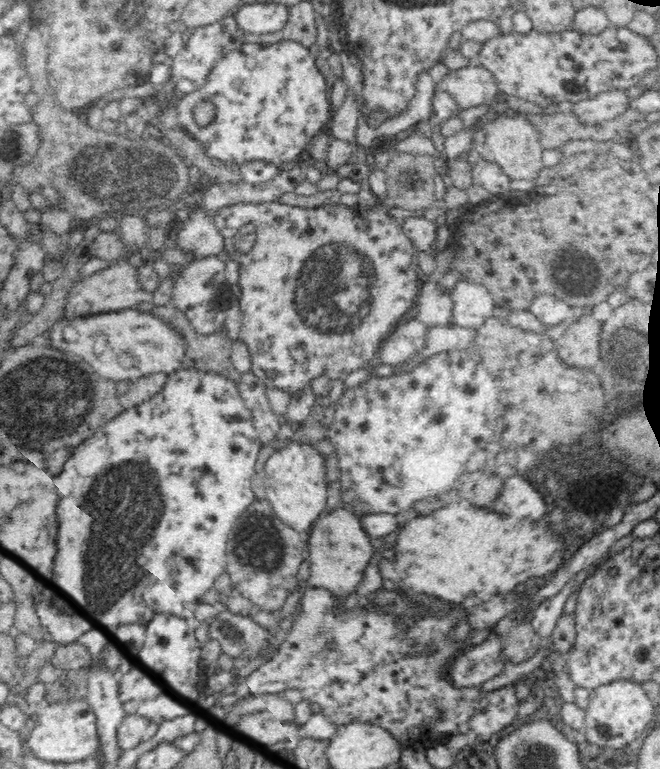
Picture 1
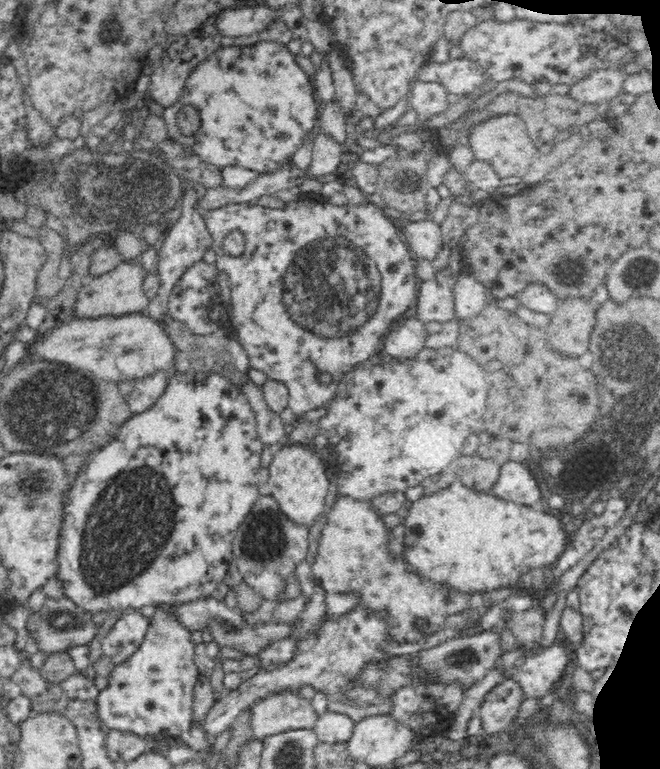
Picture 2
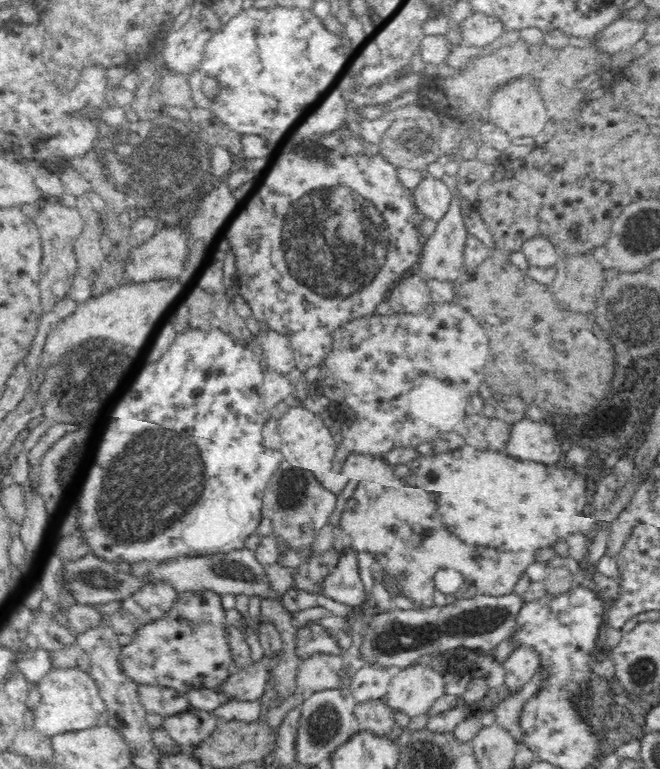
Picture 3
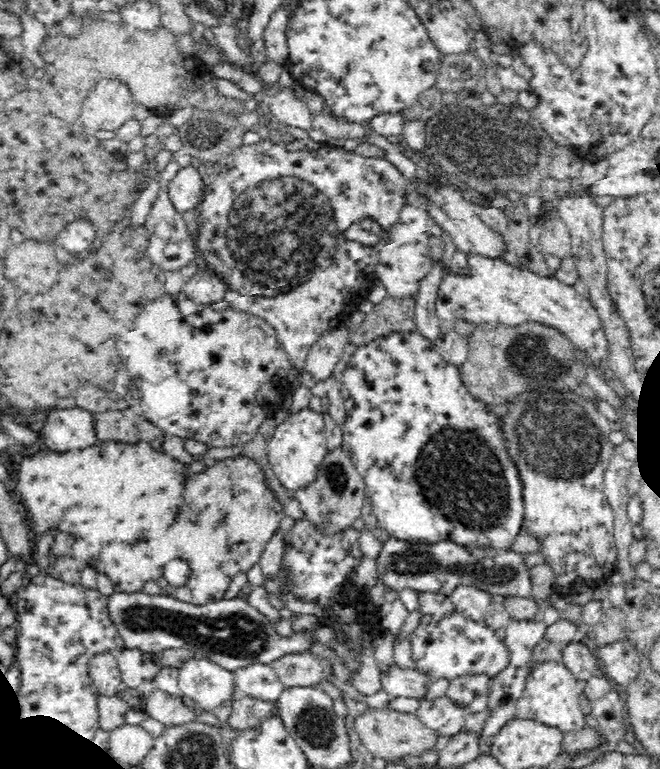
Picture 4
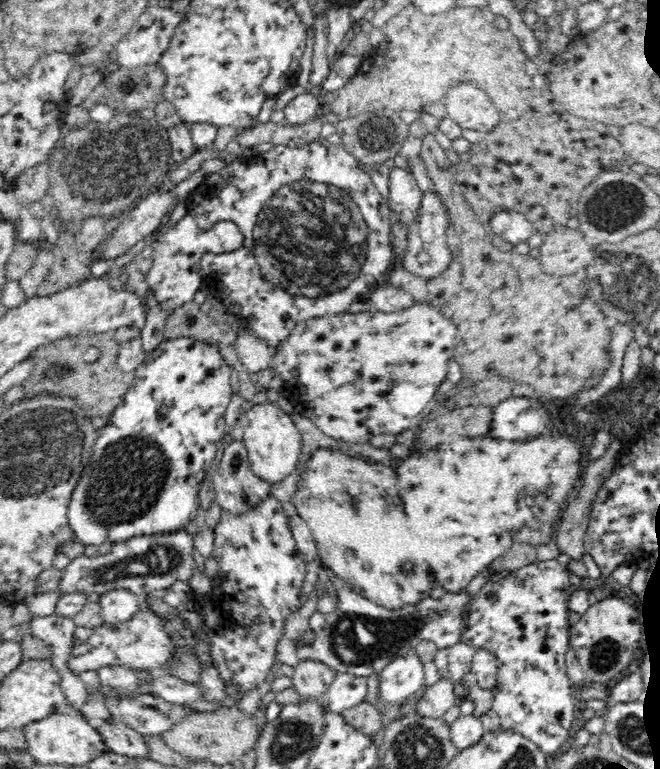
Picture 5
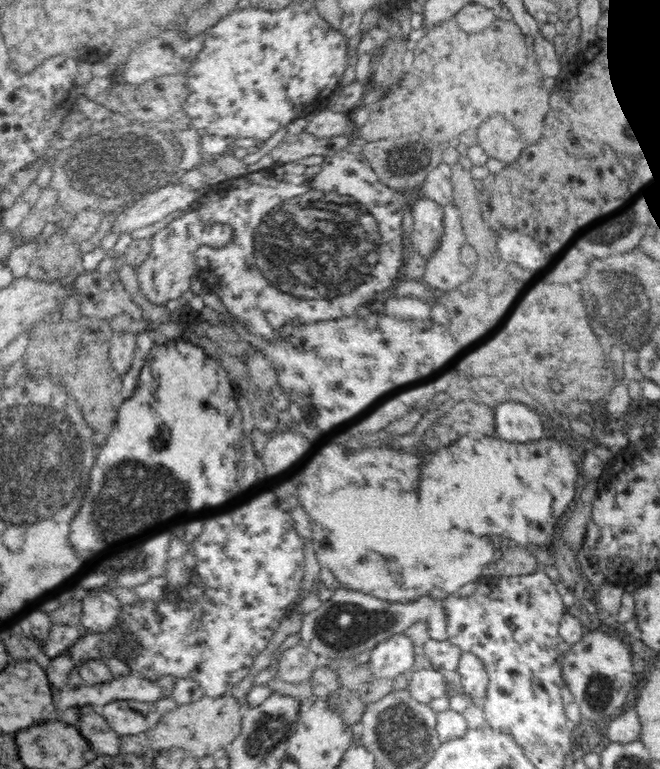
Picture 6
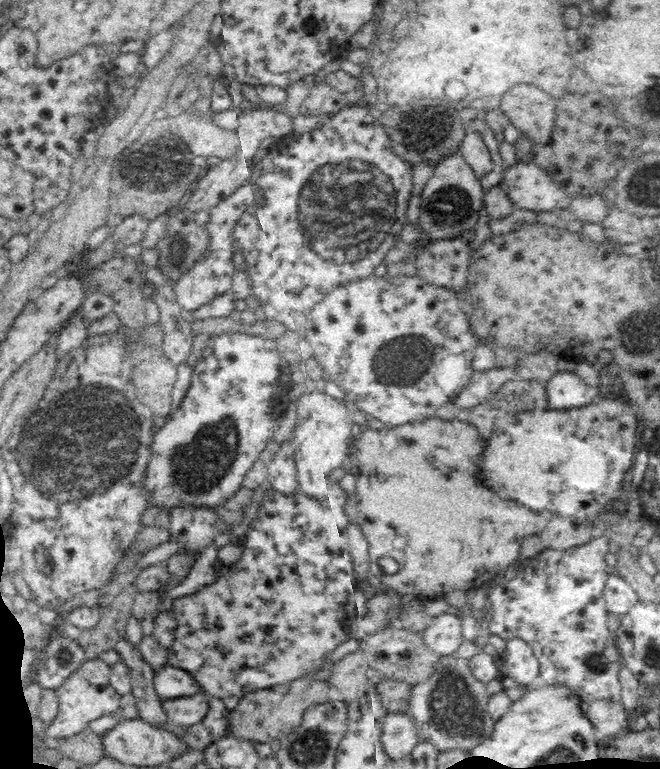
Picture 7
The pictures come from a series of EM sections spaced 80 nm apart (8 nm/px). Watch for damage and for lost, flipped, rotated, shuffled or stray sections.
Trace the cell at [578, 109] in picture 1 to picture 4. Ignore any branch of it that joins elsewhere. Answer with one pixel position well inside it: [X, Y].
[8, 26]

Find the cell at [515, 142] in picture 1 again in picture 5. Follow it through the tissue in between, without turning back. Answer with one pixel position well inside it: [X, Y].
[470, 107]

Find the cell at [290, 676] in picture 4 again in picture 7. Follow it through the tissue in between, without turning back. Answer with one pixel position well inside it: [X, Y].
[350, 675]

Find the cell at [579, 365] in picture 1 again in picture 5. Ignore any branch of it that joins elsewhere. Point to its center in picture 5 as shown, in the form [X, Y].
[566, 251]

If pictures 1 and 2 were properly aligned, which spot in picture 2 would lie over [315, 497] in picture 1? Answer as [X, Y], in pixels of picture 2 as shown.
[321, 483]

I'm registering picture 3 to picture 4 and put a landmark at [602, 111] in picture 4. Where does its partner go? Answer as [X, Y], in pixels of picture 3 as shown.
[34, 129]

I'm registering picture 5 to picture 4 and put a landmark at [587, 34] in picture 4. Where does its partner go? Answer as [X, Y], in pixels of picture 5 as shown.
[2, 50]

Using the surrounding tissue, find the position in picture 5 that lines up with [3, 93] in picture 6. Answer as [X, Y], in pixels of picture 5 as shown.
[0, 95]

